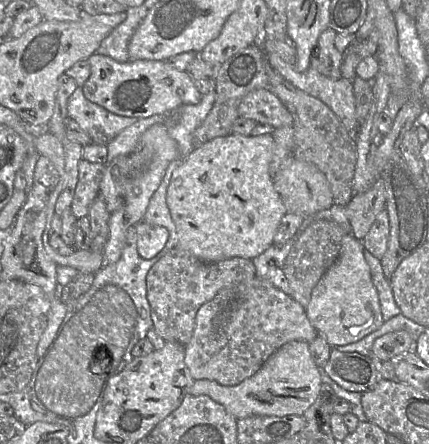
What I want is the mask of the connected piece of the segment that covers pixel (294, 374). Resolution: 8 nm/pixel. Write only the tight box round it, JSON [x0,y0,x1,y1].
[189,340,321,418]

